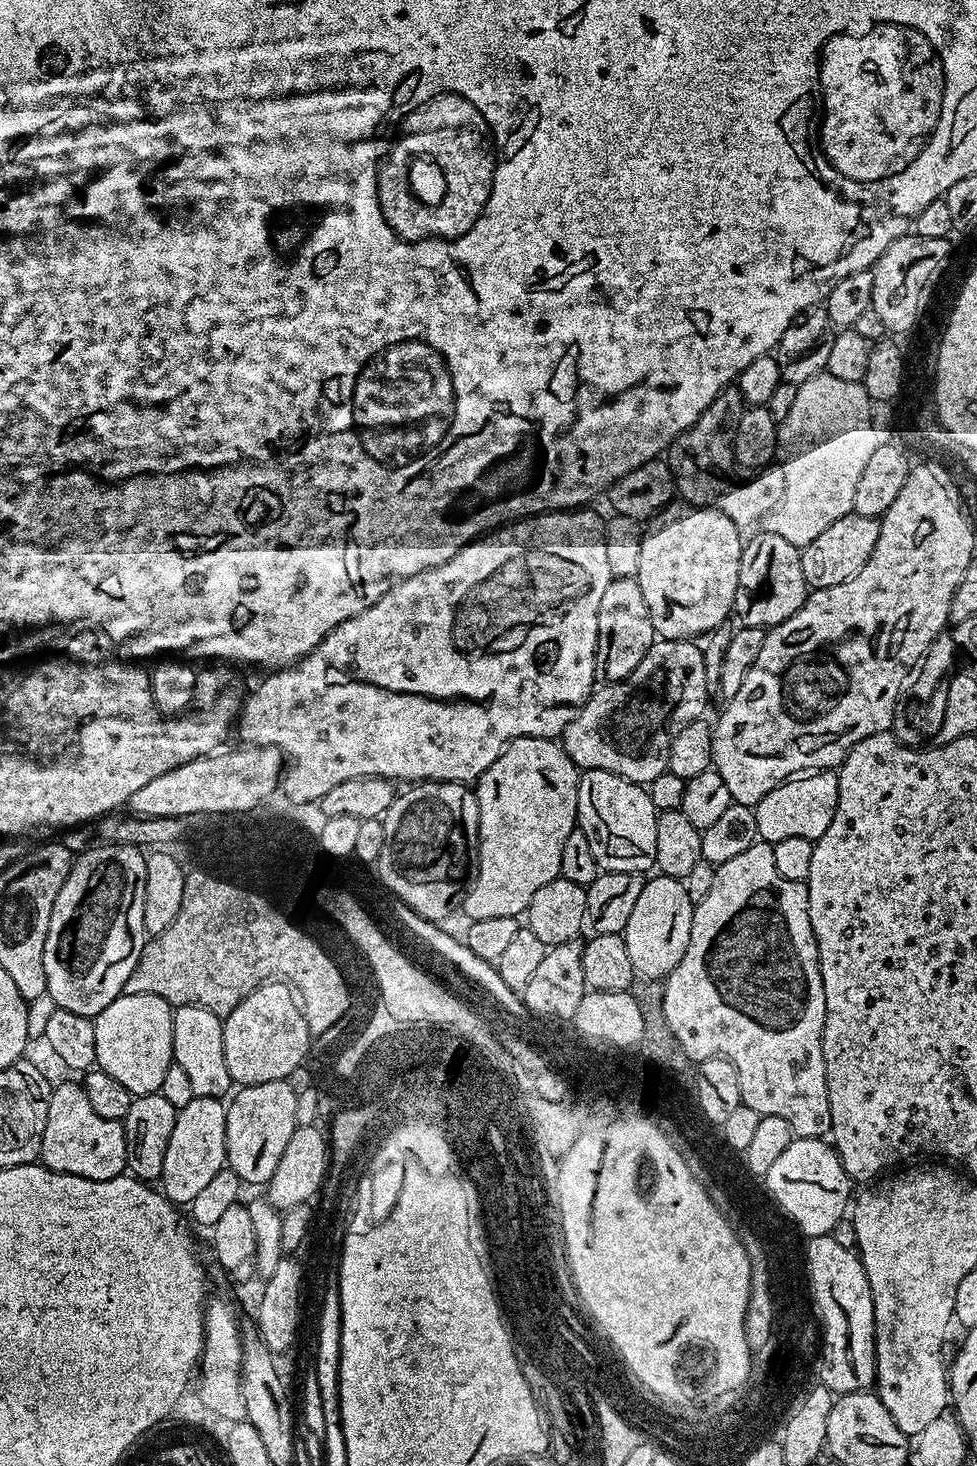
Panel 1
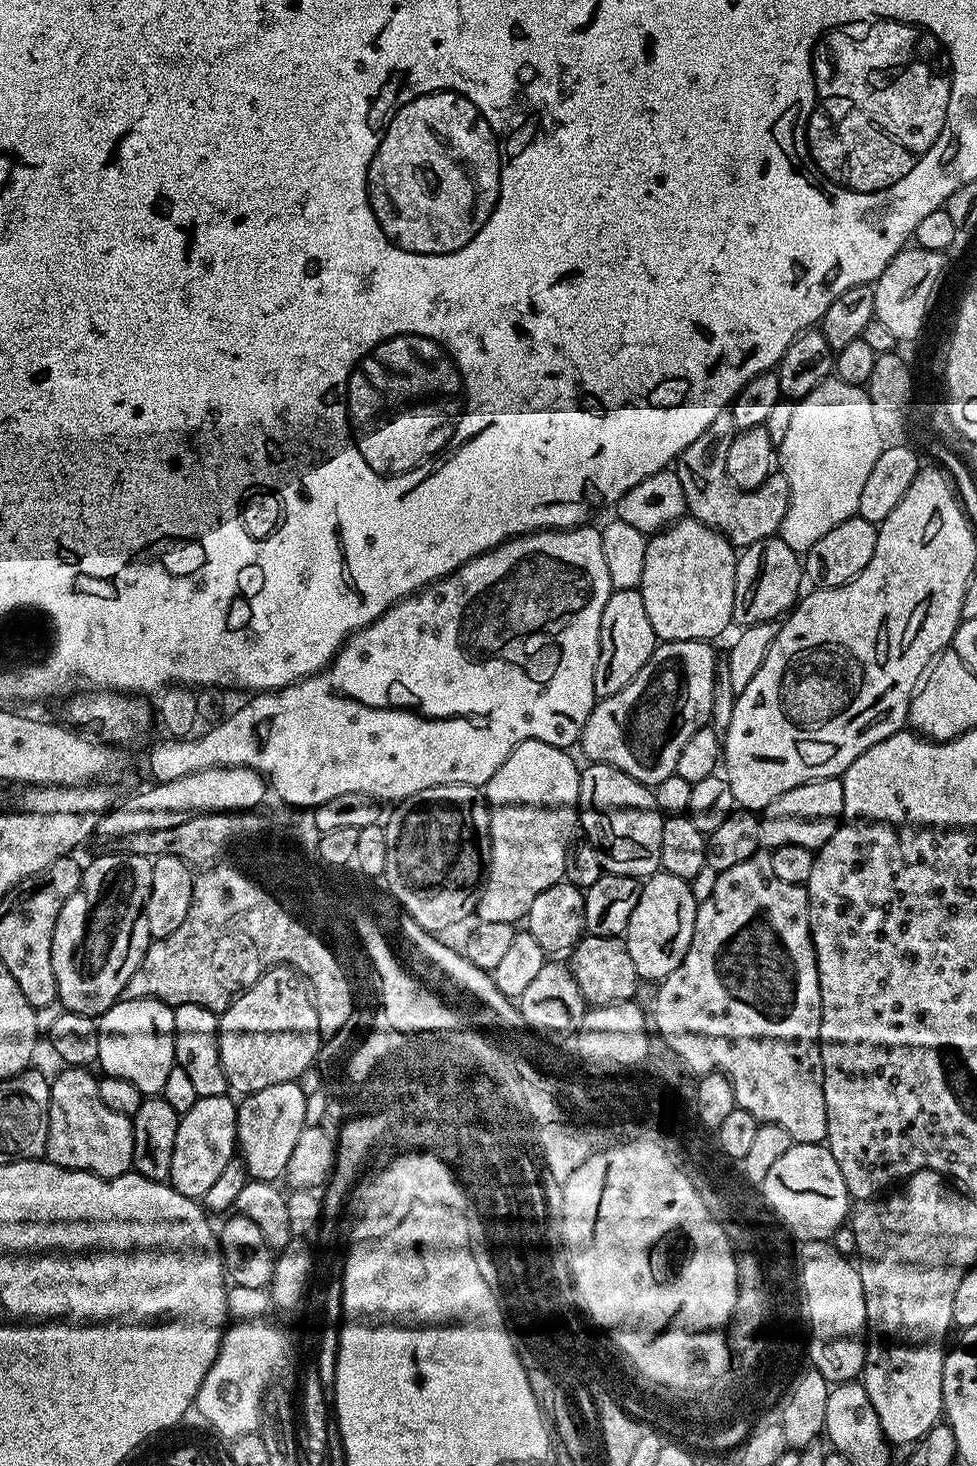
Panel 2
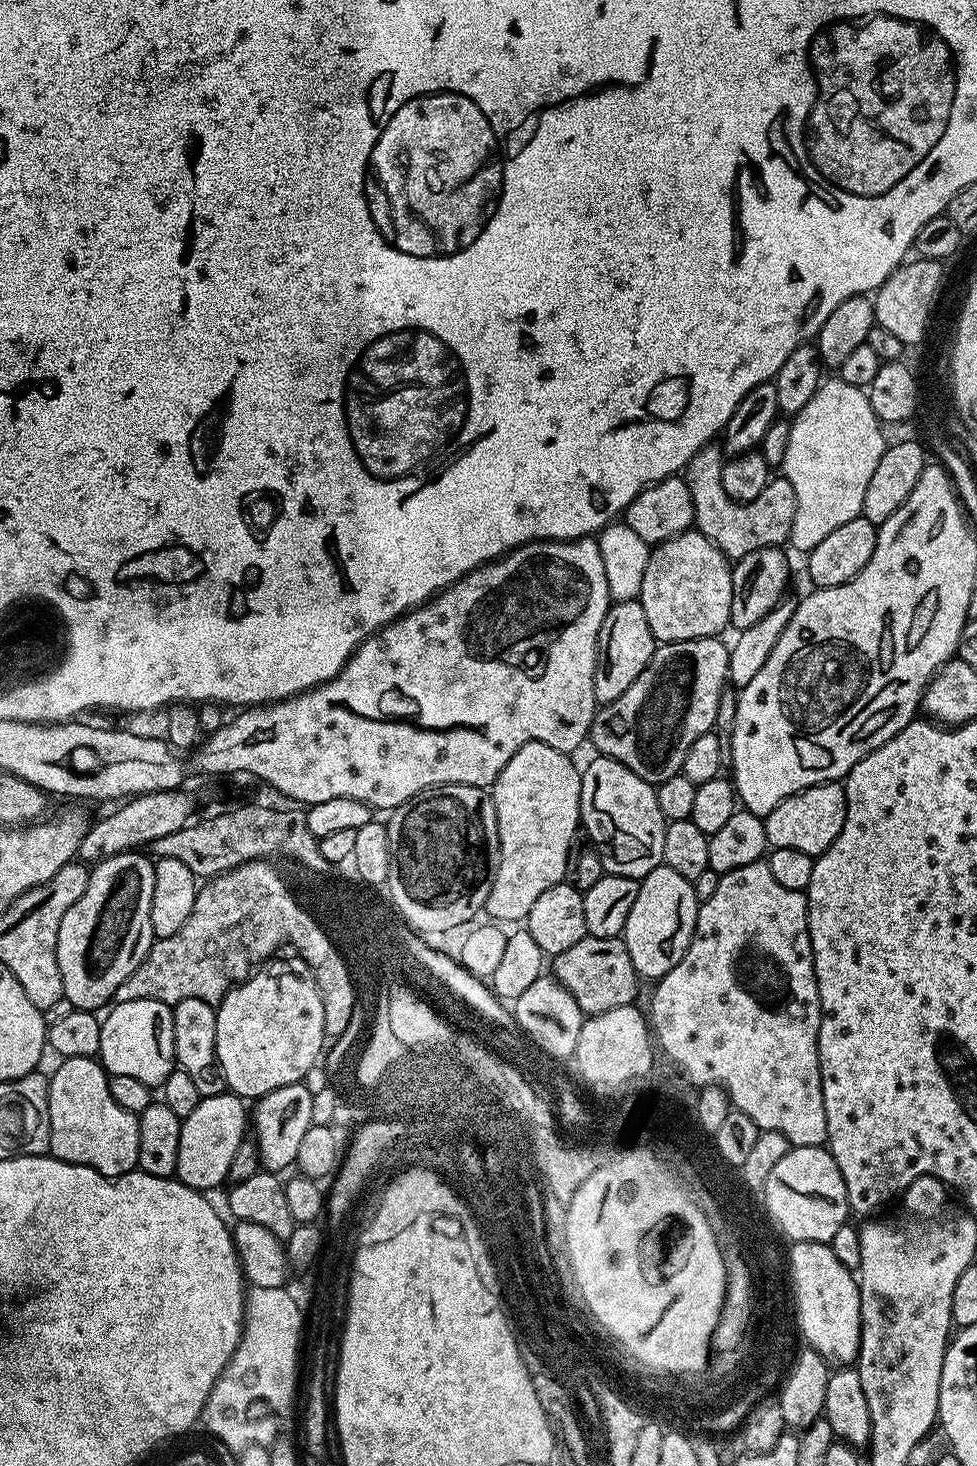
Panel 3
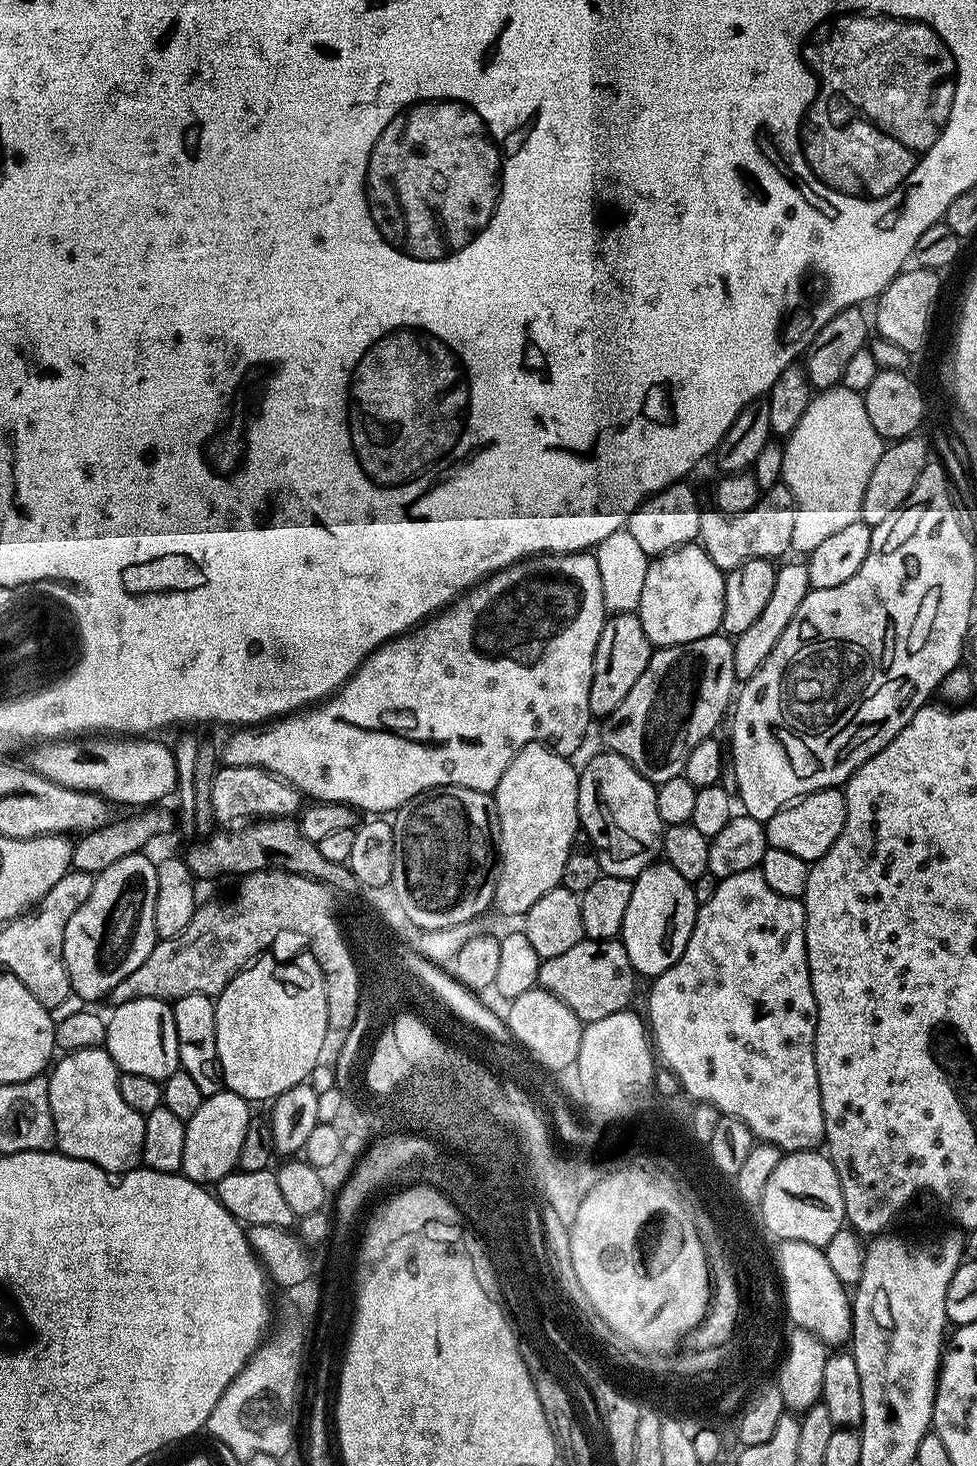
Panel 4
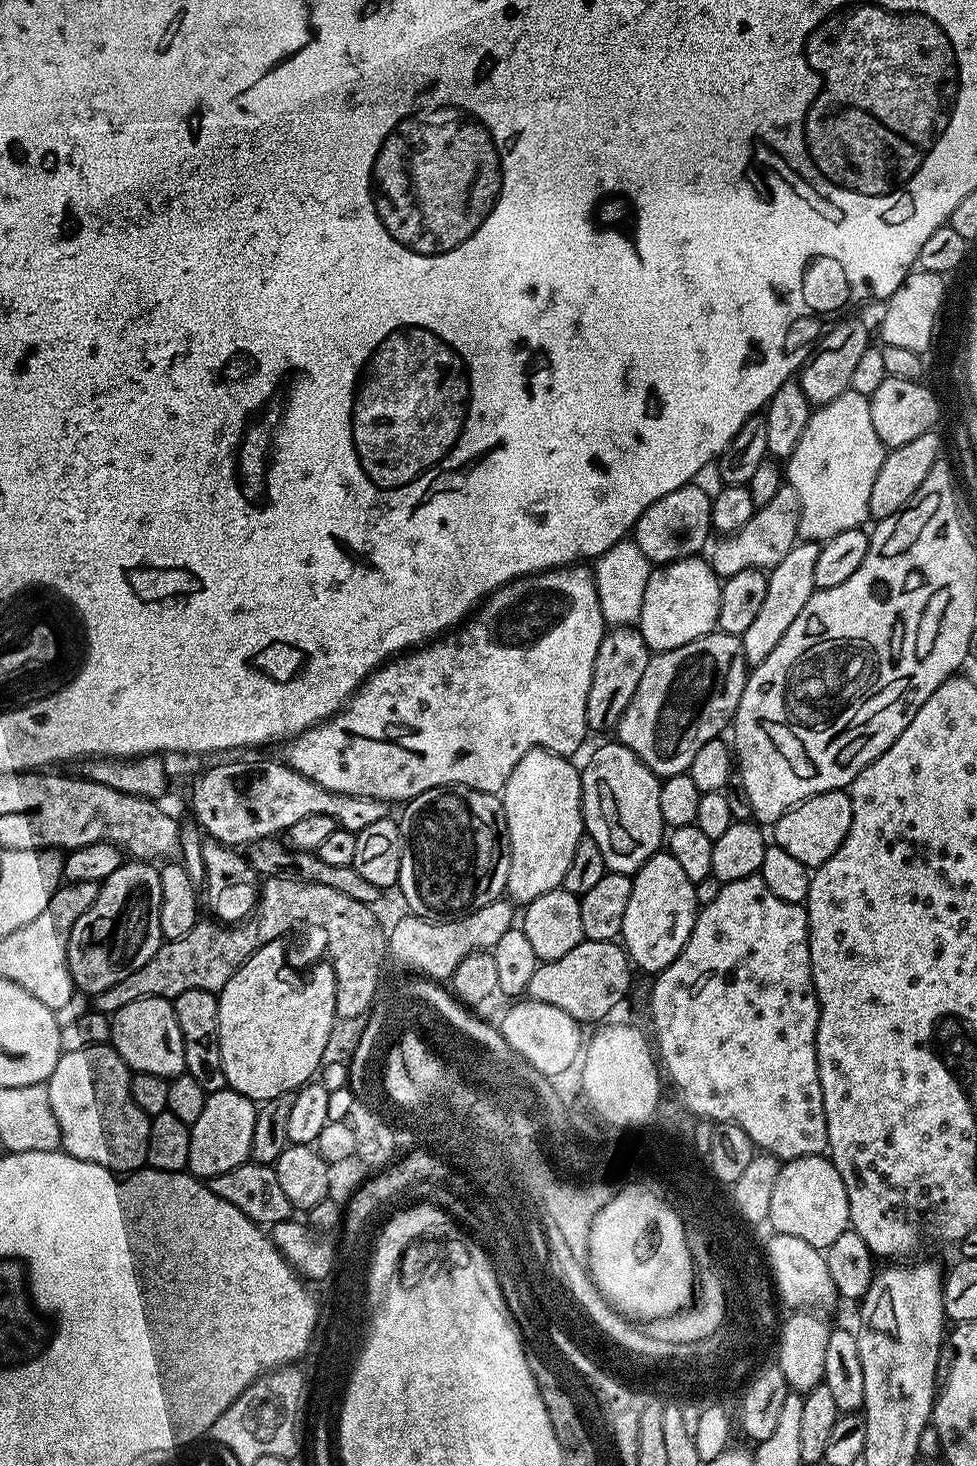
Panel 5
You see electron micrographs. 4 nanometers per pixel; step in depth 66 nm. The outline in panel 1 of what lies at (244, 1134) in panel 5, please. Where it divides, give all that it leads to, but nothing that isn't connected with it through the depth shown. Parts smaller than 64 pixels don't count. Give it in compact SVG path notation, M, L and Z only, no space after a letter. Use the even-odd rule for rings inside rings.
M193 1096L190 1106L179 1109L174 1122L174 1134L170 1134L170 1146L166 1146L166 1162L162 1162L162 1174L158 1184L165 1196L177 1206L191 1205L199 1192L214 1179L218 1170L226 1167L226 1114L223 1099Z

